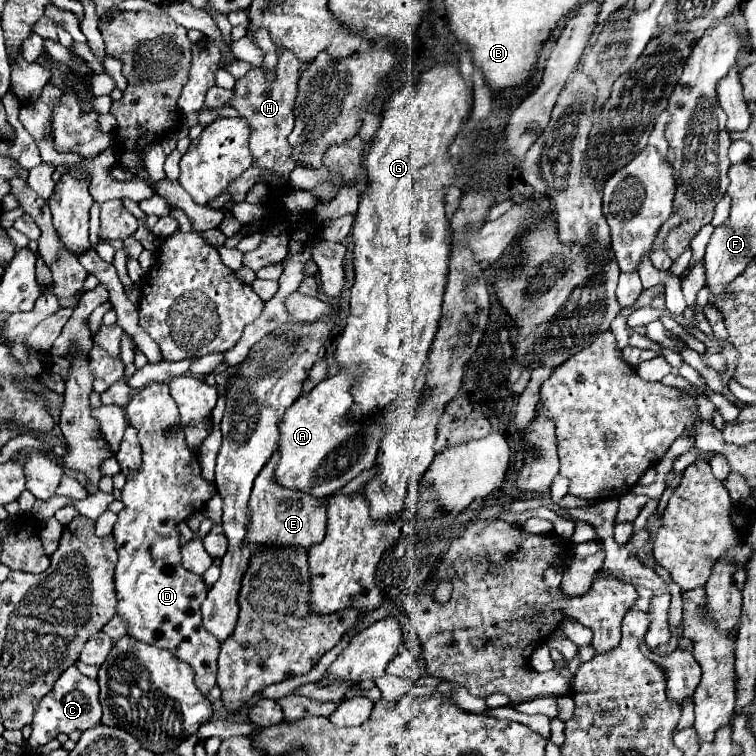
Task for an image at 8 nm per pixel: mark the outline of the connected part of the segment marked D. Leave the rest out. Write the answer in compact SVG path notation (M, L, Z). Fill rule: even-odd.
M153 383L145 389L133 393L131 401L125 407L125 415L133 427L139 429L139 443L143 447L143 465L137 473L127 475L127 483L123 487L121 501L125 509L119 513L119 519L113 529L113 537L117 541L119 561L115 567L115 589L117 589L117 615L127 623L127 633L137 637L143 643L157 645L169 649L181 661L189 663L195 671L195 683L201 693L209 693L215 685L217 673L217 655L219 641L211 637L211 633L201 625L201 603L207 597L207 585L203 577L187 571L179 561L179 533L175 525L185 521L191 513L202 510L215 495L215 489L201 477L201 465L197 455L189 453L185 445L185 435L181 431L169 433L169 427L179 425L179 413L175 401L169 395L167 383Z

